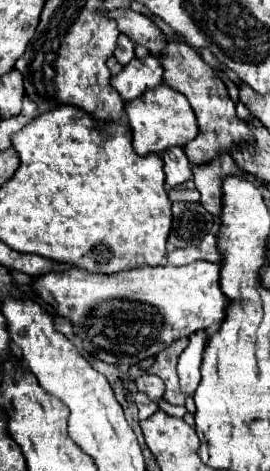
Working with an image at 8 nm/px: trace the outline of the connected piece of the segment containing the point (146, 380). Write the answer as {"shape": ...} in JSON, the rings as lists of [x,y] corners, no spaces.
{"shape":[[[142,375],[136,379],[136,387],[140,393],[146,393],[154,403],[162,401],[164,397],[164,385],[162,379],[156,375]]]}

